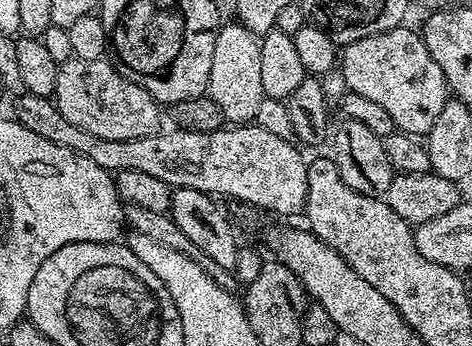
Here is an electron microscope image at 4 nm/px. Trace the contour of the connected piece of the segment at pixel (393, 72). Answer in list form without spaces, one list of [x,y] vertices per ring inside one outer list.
[[[401,24],[381,34],[347,43],[339,55],[338,69],[342,76],[346,76],[349,91],[358,96],[366,96],[374,100],[374,104],[379,104],[389,114],[390,120],[394,120],[397,130],[413,136],[427,136],[430,128],[434,128],[434,120],[438,120],[442,108],[450,101],[450,91],[446,76],[442,68],[434,64],[434,56],[430,56],[423,37],[406,27],[407,25]]]

